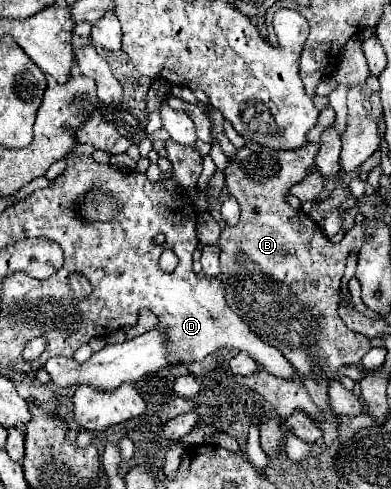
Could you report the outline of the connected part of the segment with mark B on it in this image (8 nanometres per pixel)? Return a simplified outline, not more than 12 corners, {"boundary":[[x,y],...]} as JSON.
{"boundary":[[319,144],[231,158],[229,308],[299,376],[359,364],[339,244],[287,204]]}

